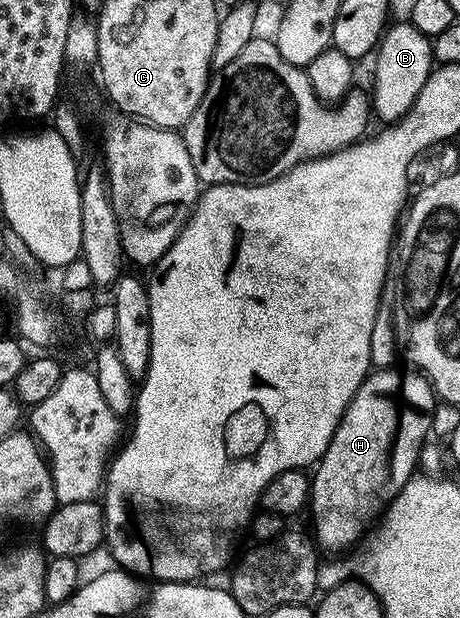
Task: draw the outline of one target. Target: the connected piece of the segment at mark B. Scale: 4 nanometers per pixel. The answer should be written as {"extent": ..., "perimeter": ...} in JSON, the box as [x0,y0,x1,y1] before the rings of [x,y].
{"extent":[373,21,436,125],"perimeter":[[[403,21],[390,28],[384,35],[379,50],[374,56],[375,91],[373,90],[373,115],[383,125],[394,125],[402,121],[411,112],[417,97],[421,97],[421,89],[429,81],[436,66],[435,49],[432,40],[425,37],[410,22]]]}

